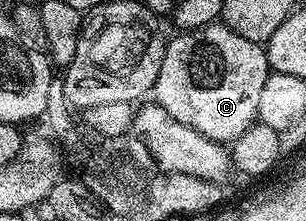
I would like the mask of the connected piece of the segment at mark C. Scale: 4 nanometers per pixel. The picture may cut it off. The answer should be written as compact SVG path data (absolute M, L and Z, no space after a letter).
M209 25L175 37L177 39L169 38L164 48L162 69L158 69L154 88L155 102L166 109L174 121L190 125L190 129L216 143L231 144L232 140L246 133L246 129L257 122L258 100L262 94L262 85L266 85L266 77L270 73L267 50L254 41L246 41L246 37L238 37L238 33L223 25Z

